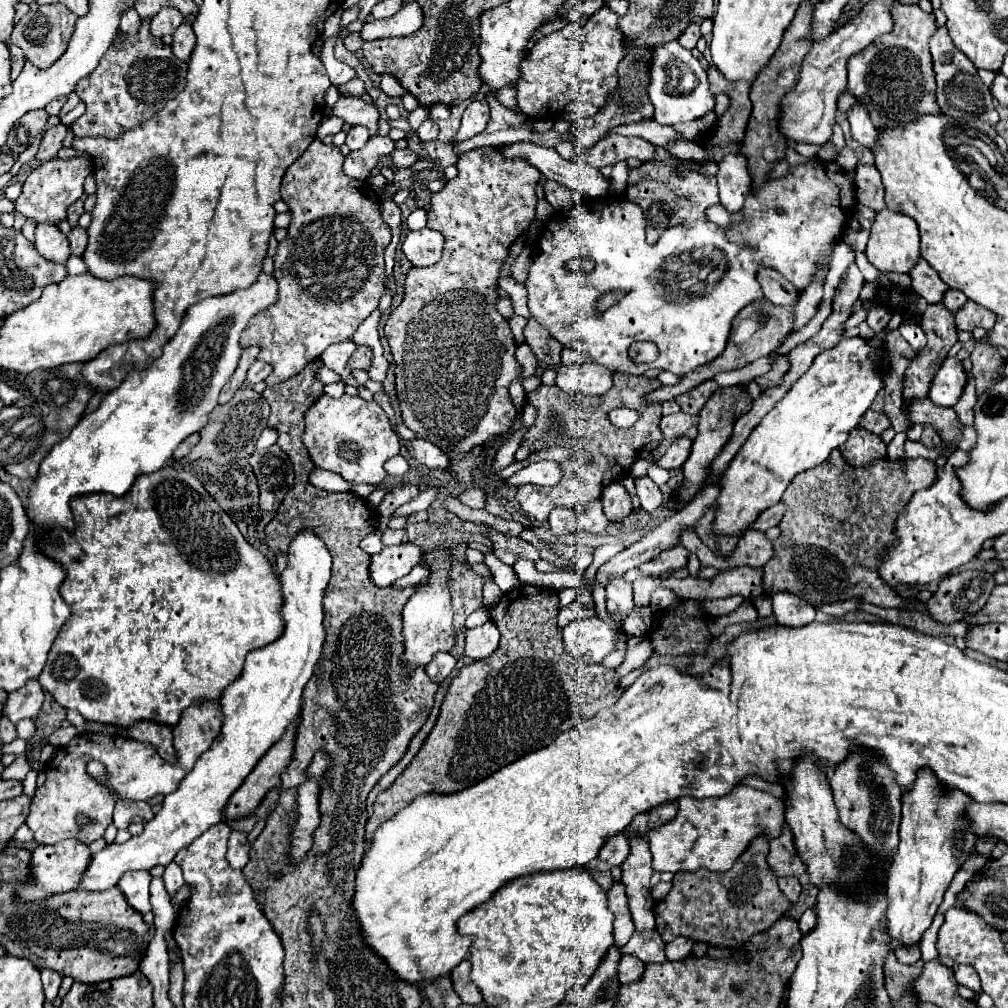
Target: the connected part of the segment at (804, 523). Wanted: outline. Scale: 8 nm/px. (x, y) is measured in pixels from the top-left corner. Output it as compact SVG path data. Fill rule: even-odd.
M833 450L829 462L811 468L809 472L801 472L801 476L795 476L793 484L789 484L789 488L785 490L783 502L787 504L787 512L779 524L781 536L773 542L775 554L765 564L765 578L763 578L765 594L773 596L775 592L789 590L815 608L825 602L863 598L881 608L917 608L921 612L927 612L925 604L909 604L907 600L899 598L893 588L885 586L885 582L877 574L877 562L881 560L885 548L889 548L895 540L893 536L895 516L899 516L901 508L905 508L905 504L917 490L929 488L933 480L935 480L935 462L925 458L917 460L883 458L861 468L847 464L841 452ZM859 584L865 584L867 590L871 590L871 596L859 596L857 592Z

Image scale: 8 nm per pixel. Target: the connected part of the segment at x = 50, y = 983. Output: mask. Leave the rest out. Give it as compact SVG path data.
M43 970L41 972L41 978L43 978L43 992L45 992L45 998L49 1002L53 1002L57 998L57 990L61 986L61 974L55 972L55 970Z

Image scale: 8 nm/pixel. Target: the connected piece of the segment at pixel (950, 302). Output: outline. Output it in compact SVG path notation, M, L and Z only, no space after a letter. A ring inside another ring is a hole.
M947 290L945 296L943 296L943 304L953 312L957 314L957 310L967 302L967 296L961 292L961 290Z

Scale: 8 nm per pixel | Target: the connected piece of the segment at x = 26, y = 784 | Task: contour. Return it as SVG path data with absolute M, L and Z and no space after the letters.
M31 768L31 772L29 772L27 778L23 780L23 794L25 794L25 796L27 796L27 794L33 796L35 790L37 790L37 770Z

